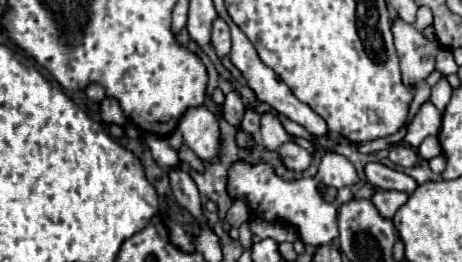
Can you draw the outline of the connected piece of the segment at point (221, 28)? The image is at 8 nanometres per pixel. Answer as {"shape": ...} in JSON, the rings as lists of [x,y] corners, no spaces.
{"shape":[[[215,18],[213,22],[213,32],[211,32],[211,42],[219,58],[227,56],[231,50],[231,36],[229,36],[229,26],[223,18]]]}

